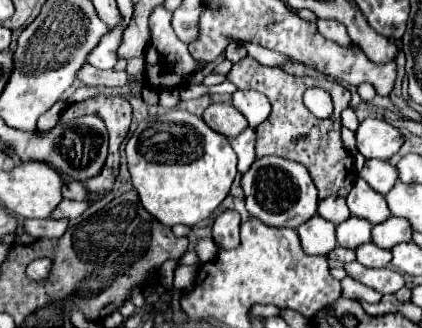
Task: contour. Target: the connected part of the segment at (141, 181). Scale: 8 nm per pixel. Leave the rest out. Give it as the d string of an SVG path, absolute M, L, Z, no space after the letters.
M180 108L142 120L126 144L126 156L144 210L164 226L194 226L206 220L228 196L236 178L236 154L228 138Z

